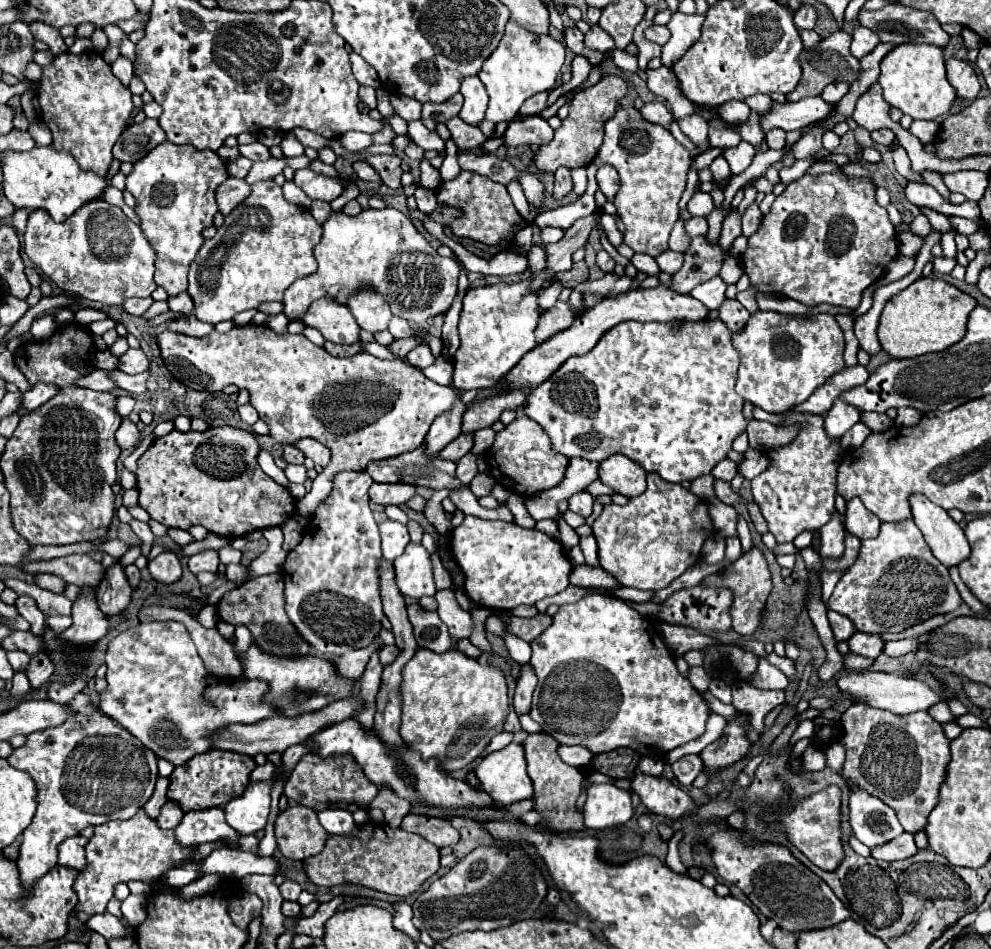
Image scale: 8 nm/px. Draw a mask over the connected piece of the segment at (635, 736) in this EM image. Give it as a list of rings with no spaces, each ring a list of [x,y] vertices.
[[[588,594],[574,604],[564,604],[552,616],[552,624],[530,646],[530,664],[538,678],[530,718],[554,736],[558,744],[580,744],[594,754],[632,748],[646,752],[646,756],[662,758],[670,750],[696,740],[706,730],[710,710],[702,694],[678,672],[670,650],[652,622],[622,600]]]

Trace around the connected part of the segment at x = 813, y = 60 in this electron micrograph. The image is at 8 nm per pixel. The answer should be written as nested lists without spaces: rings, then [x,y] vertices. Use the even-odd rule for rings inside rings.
[[[832,32],[828,38],[822,38],[818,42],[818,46],[812,46],[812,48],[802,48],[800,52],[800,68],[802,68],[802,78],[796,86],[796,90],[792,90],[786,98],[796,102],[796,100],[802,100],[802,98],[808,98],[808,96],[820,96],[822,90],[832,84],[832,82],[854,82],[858,72],[860,72],[860,62],[858,58],[854,58],[848,50],[850,46],[850,34],[848,32]]]

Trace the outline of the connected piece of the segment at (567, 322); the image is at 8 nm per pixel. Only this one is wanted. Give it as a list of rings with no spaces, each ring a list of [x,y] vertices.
[[[556,302],[556,306],[552,310],[548,310],[540,316],[540,322],[536,326],[538,328],[536,330],[536,342],[538,344],[546,342],[554,334],[570,328],[574,320],[576,320],[576,314],[570,310],[568,302]]]

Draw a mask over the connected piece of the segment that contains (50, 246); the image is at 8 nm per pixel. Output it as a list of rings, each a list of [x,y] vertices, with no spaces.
[[[92,200],[72,218],[56,224],[44,210],[36,210],[28,218],[24,232],[24,252],[42,270],[42,274],[60,286],[66,294],[118,306],[126,298],[148,298],[154,288],[156,254],[144,238],[140,226],[132,224],[118,206],[106,200]]]

